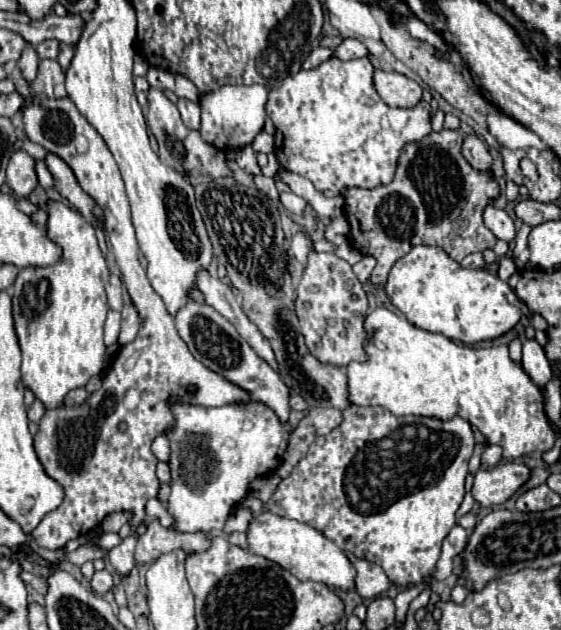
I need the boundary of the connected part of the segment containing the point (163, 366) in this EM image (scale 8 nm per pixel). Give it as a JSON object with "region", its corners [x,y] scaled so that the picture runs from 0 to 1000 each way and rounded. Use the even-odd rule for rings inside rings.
{"region":[[[121,154],[53,163],[39,176],[39,192],[50,221],[118,256],[118,262],[132,271],[146,303],[157,306],[185,335],[185,363],[193,383],[217,430],[217,446],[246,490],[253,513],[246,535],[210,557],[207,573],[185,595],[182,614],[168,621],[150,643],[111,643],[107,649],[82,652],[71,668],[71,684],[61,694],[61,710],[71,735],[78,738],[82,751],[114,773],[118,786],[111,802],[86,814],[57,843],[57,852],[78,871],[114,871],[125,856],[171,840],[196,814],[235,814],[232,837],[242,837],[260,824],[260,798],[264,792],[282,789],[285,779],[285,763],[278,757],[282,729],[267,710],[282,690],[296,690],[296,681],[310,675],[310,633],[332,643],[396,646],[431,643],[431,637],[449,637],[449,630],[424,611],[349,573],[317,532],[310,503],[296,494],[289,475],[278,468],[260,440],[260,427],[246,414],[246,386],[221,287],[200,243],[193,240],[175,208],[143,183]],[[139,211],[153,217],[153,243],[139,243]],[[228,617],[242,617],[253,630],[246,646],[235,652],[217,640]],[[217,668],[228,675],[225,687],[210,681],[210,671]]]}

